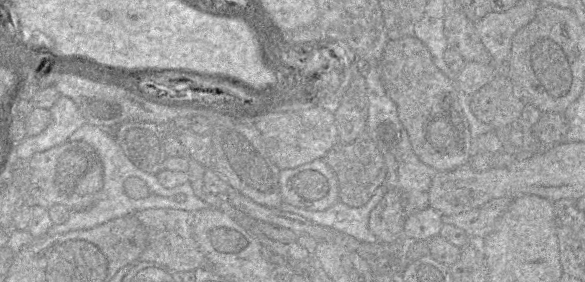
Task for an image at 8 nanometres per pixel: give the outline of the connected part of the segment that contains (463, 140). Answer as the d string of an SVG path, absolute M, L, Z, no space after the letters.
M415 36L389 40L380 60L380 75L387 95L396 104L399 119L419 160L436 171L449 171L467 165L472 138L458 100L455 81L451 81L436 67L427 47Z

